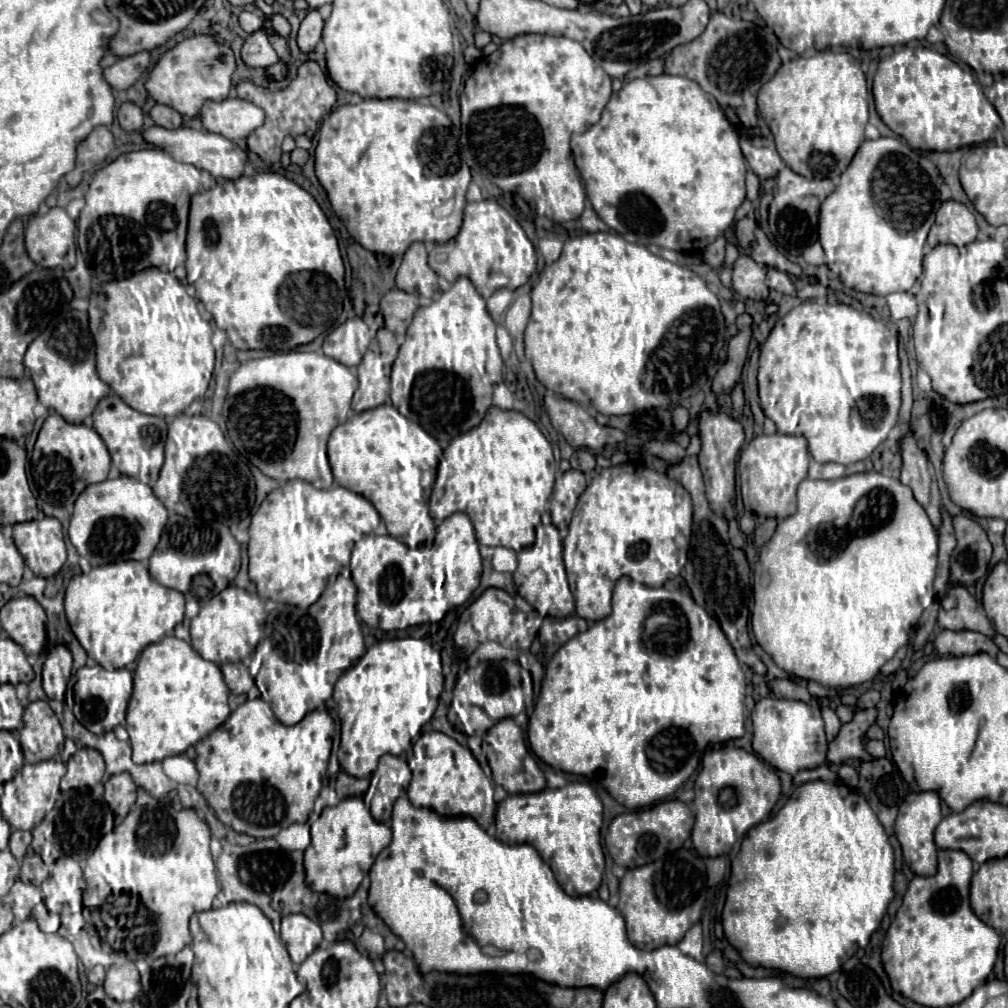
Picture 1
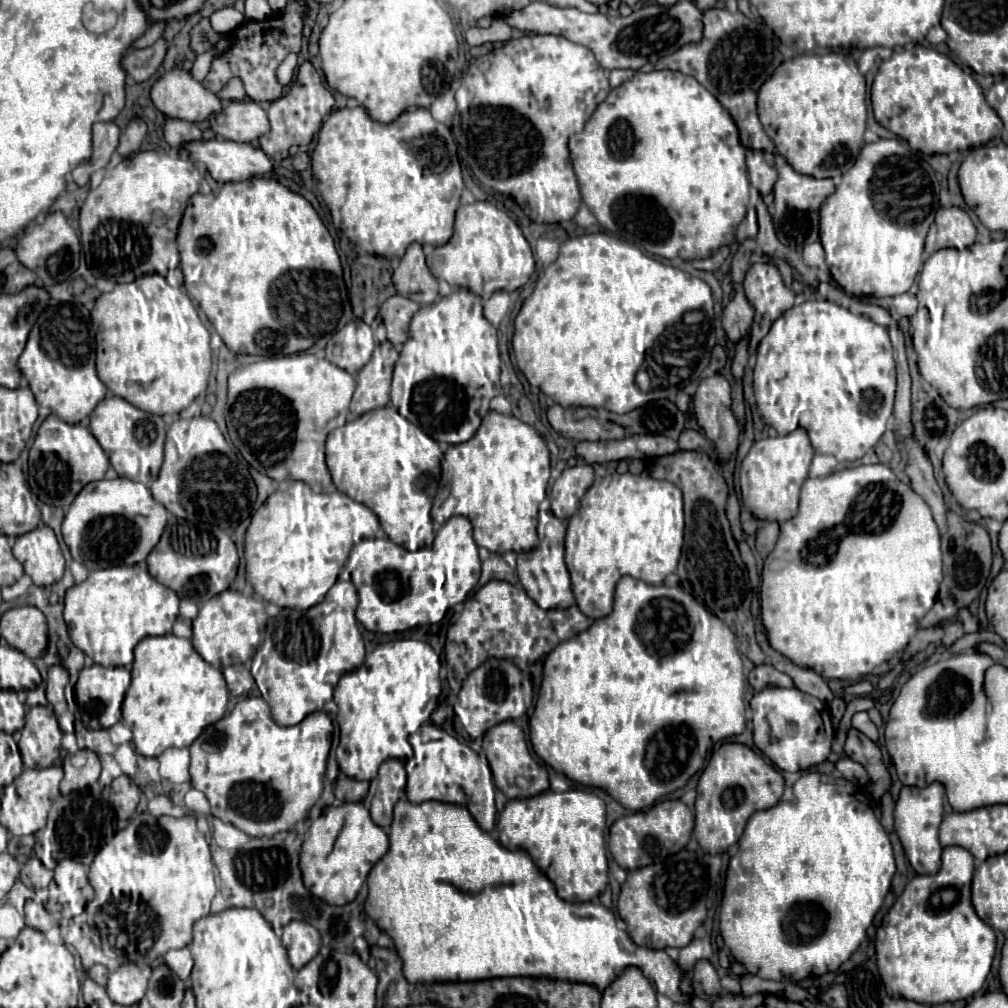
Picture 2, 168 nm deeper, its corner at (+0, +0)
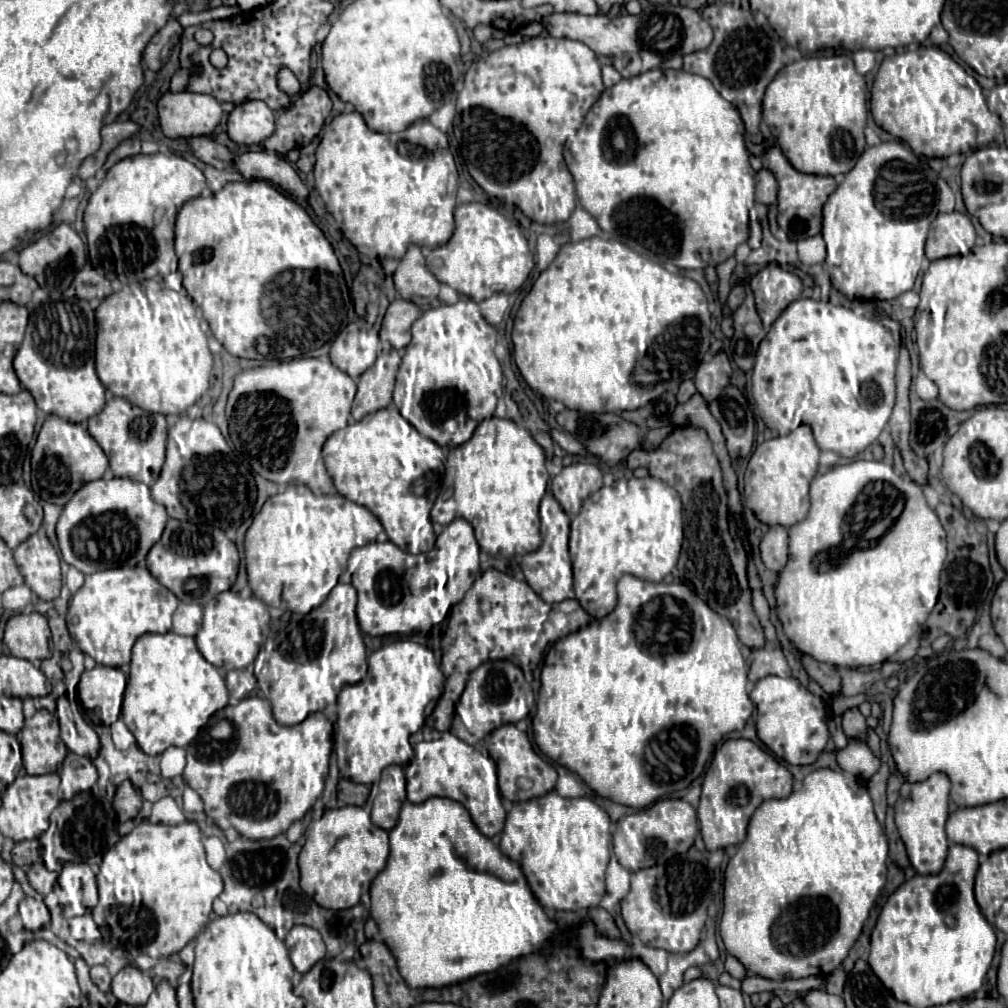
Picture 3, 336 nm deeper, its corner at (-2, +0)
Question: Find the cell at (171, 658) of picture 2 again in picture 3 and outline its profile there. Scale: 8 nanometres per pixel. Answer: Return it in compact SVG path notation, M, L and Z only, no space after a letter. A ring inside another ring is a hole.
M142 634L132 648L122 720L146 754L162 754L170 746L188 746L216 710L228 704L224 676L196 648L194 636Z

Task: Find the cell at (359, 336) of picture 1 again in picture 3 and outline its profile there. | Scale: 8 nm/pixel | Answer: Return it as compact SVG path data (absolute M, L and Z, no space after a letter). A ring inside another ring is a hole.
M366 320L350 322L334 340L330 350L330 362L346 372L352 380L358 380L366 368L370 368L378 356L380 340L378 332Z

